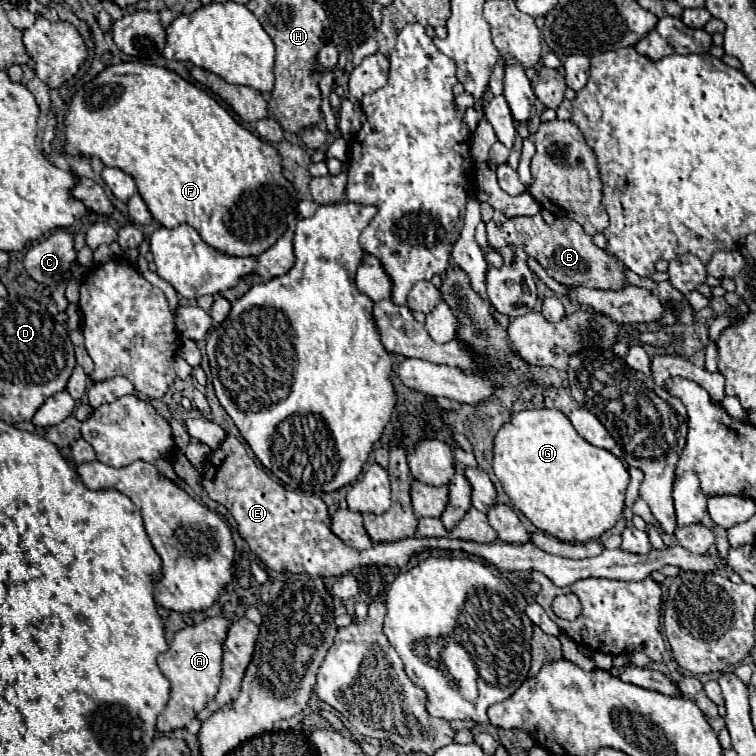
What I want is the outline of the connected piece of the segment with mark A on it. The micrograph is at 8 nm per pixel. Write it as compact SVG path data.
M217 615L209 617L199 625L181 629L169 645L169 651L161 653L157 663L163 675L171 681L171 699L165 711L157 719L157 729L161 733L171 733L175 729L185 729L187 723L205 709L209 699L217 695L221 683L221 657L223 657L223 641L231 621Z

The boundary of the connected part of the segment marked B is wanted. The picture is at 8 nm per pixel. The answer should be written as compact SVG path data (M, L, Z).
M541 213L533 217L515 217L507 219L503 227L495 225L493 221L487 223L487 241L491 247L499 249L503 245L521 245L525 253L541 263L541 267L561 285L583 285L593 289L623 289L627 287L625 281L625 265L617 261L617 257L605 253L593 243L593 237L585 233L585 229L569 219L561 217L555 219L551 225L543 221Z

